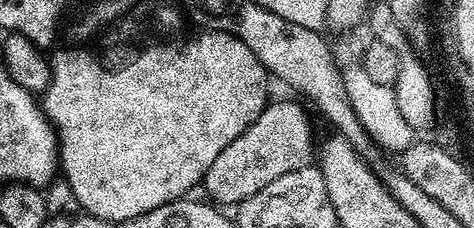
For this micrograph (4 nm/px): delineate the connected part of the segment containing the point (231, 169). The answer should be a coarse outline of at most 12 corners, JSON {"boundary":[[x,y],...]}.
{"boundary":[[266,102],[207,169],[217,205],[247,201],[310,166],[315,139],[297,103]]}

